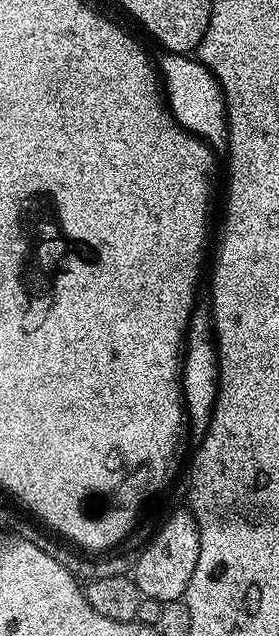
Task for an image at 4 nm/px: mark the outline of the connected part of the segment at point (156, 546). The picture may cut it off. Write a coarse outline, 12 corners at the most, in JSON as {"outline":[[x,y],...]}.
{"outline":[[175,510],[134,559],[144,599],[186,595],[199,555],[199,525]]}

